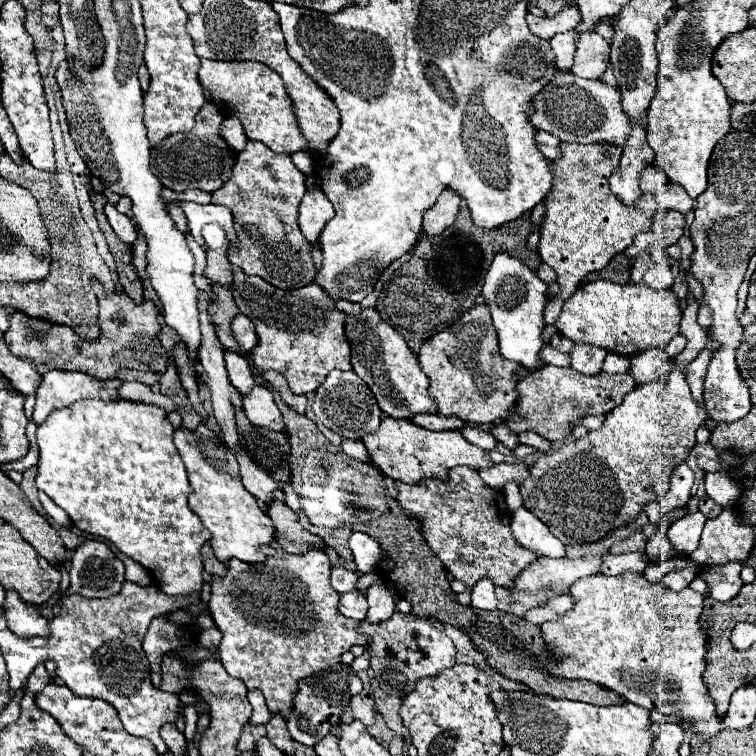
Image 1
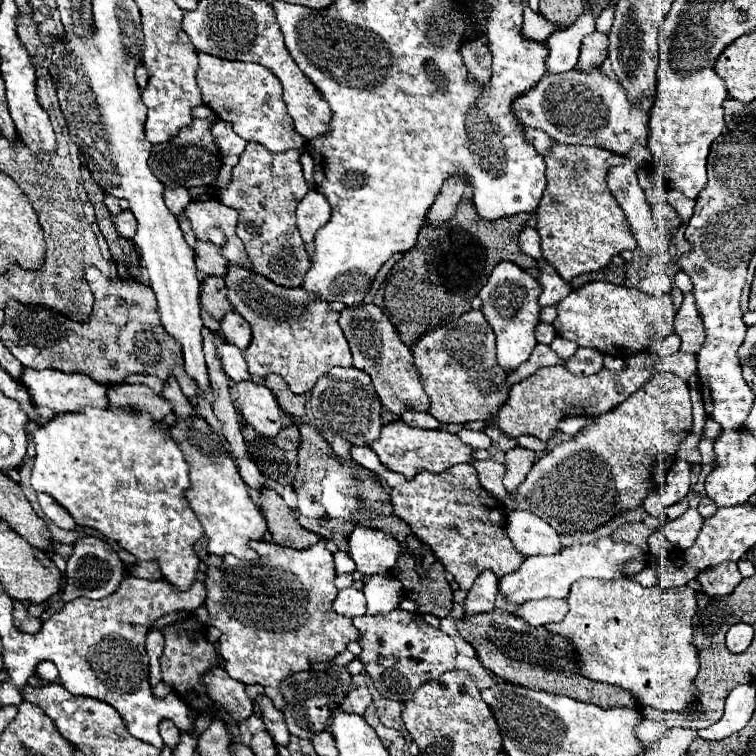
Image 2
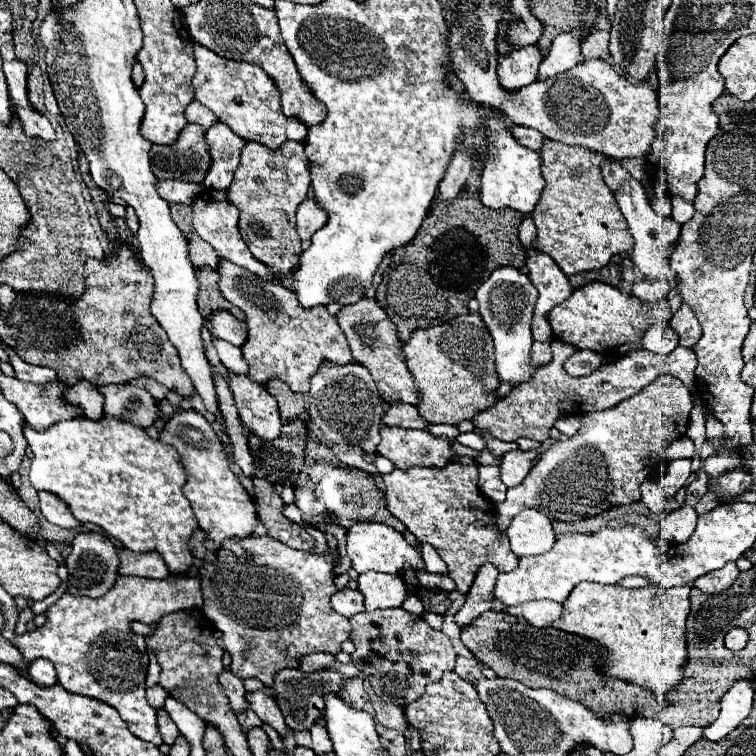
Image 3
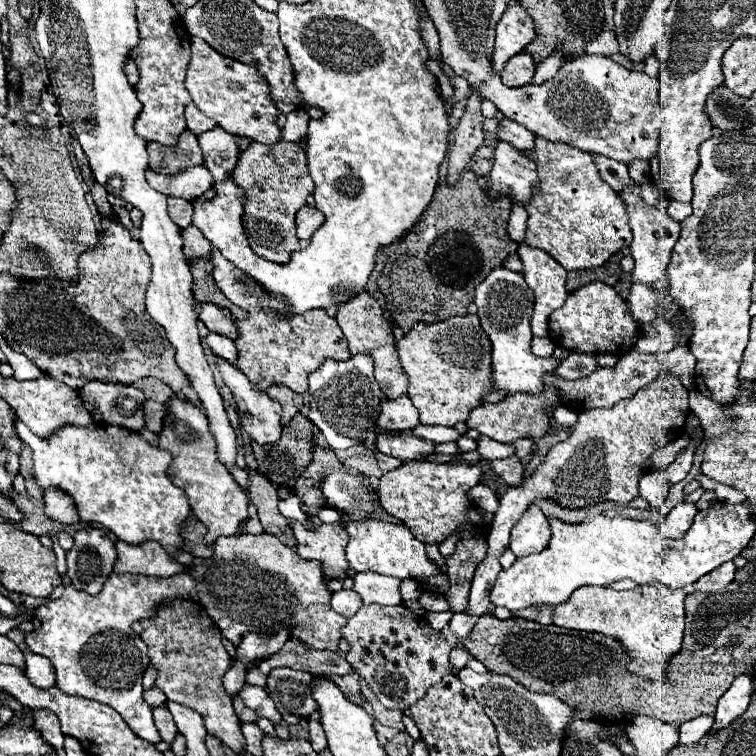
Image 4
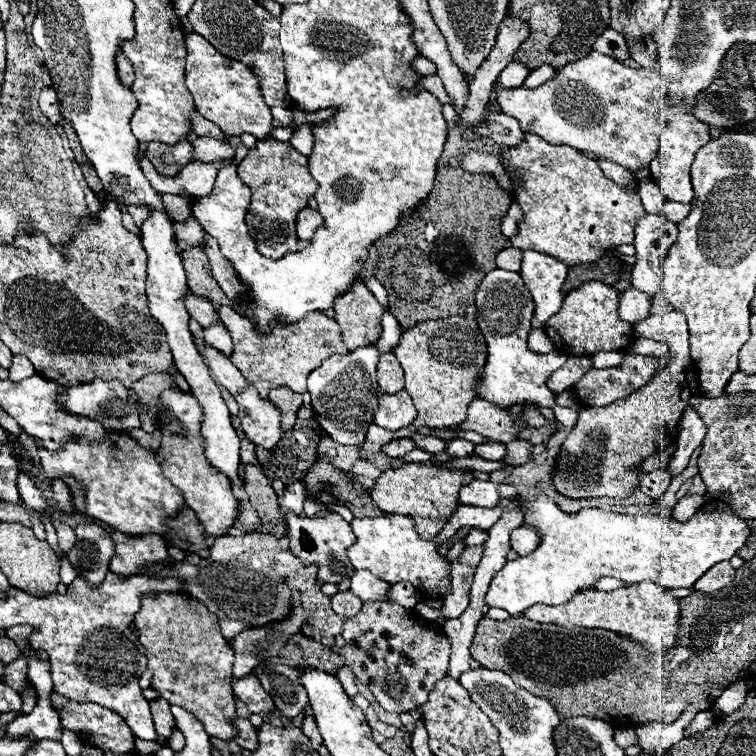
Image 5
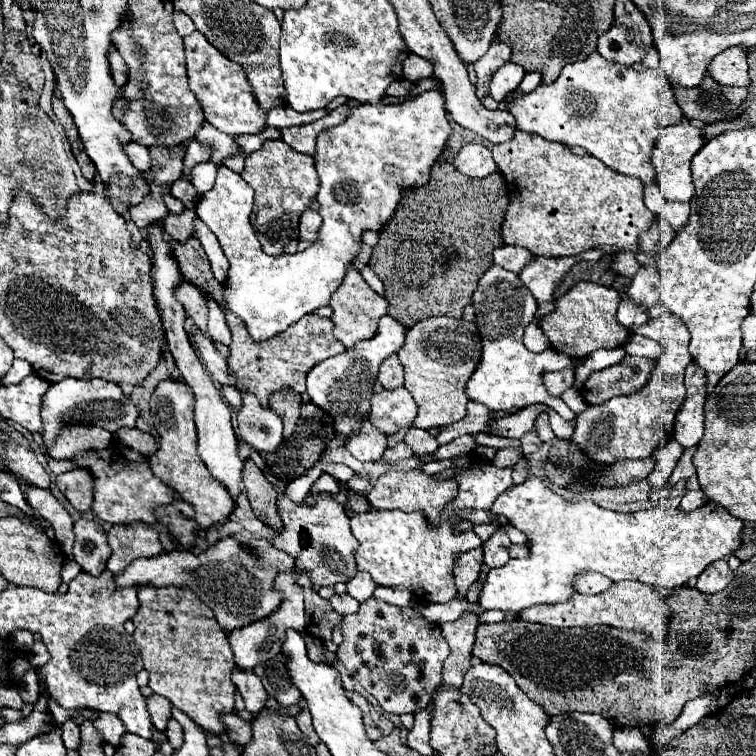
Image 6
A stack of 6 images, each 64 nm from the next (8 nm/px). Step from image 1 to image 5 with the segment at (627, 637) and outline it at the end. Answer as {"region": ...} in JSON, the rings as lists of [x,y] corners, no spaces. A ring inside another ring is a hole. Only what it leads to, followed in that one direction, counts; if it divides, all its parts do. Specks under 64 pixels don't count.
{"region":[[[628,584],[624,588],[612,592],[598,592],[598,590],[580,590],[560,606],[532,606],[522,613],[534,622],[556,624],[564,628],[604,628],[614,630],[622,636],[630,636],[632,640],[640,642],[644,648],[652,650],[654,654],[664,654],[674,646],[674,638],[678,632],[678,598],[666,592],[658,584]]]}

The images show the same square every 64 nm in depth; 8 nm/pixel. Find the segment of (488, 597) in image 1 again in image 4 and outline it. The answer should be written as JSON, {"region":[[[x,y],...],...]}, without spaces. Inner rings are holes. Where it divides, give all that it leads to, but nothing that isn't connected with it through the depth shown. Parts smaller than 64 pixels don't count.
{"region":[[[660,374],[654,382],[638,390],[632,398],[620,400],[612,408],[592,408],[582,410],[578,424],[572,428],[566,440],[554,444],[544,458],[544,462],[532,472],[522,488],[508,488],[500,500],[500,508],[494,516],[492,526],[488,528],[488,554],[484,562],[478,564],[468,608],[460,614],[454,614],[448,628],[456,636],[456,648],[450,652],[452,672],[466,668],[470,652],[464,646],[464,640],[470,636],[476,620],[488,612],[490,606],[490,588],[502,570],[500,556],[504,554],[510,530],[514,528],[516,520],[528,510],[532,500],[536,498],[552,498],[562,506],[570,508],[584,508],[602,500],[614,502],[630,502],[638,494],[638,480],[650,468],[650,456],[670,444],[672,440],[682,434],[682,426],[690,414],[688,408],[688,390],[674,374]]]}

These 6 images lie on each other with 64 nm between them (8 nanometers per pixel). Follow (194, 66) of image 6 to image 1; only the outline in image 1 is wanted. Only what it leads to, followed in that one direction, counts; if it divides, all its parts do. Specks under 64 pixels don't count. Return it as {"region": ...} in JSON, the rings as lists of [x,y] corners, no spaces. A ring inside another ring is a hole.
{"region":[[[204,60],[198,70],[198,80],[212,96],[212,104],[228,118],[238,118],[244,126],[248,140],[266,144],[272,152],[298,152],[306,150],[308,144],[298,132],[292,102],[284,90],[282,78],[262,62],[216,62]]]}

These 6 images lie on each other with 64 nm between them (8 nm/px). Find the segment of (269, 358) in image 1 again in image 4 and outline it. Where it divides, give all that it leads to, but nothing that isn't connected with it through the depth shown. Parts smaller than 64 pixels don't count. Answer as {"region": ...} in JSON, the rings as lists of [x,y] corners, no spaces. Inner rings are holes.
{"region":[[[212,248],[212,266],[214,266],[214,282],[222,290],[222,294],[236,306],[248,312],[247,319],[238,320],[227,308],[222,308],[225,316],[235,321],[238,328],[236,348],[238,360],[236,368],[250,378],[254,386],[266,392],[274,384],[284,384],[290,390],[304,394],[308,390],[308,374],[314,372],[324,360],[348,360],[348,346],[344,334],[334,318],[326,314],[326,310],[310,310],[300,316],[292,316],[286,312],[284,302],[266,294],[260,284],[256,284],[250,276],[232,266],[220,252]]]}

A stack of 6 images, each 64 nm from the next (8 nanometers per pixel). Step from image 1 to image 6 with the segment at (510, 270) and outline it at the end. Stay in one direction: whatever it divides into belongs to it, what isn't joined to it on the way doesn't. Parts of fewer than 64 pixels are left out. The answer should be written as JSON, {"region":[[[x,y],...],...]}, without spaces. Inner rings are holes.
{"region":[[[490,264],[490,268],[478,280],[478,288],[472,296],[472,306],[476,308],[476,328],[482,338],[482,358],[466,384],[468,400],[484,404],[490,412],[502,414],[520,412],[530,404],[542,402],[554,408],[564,420],[572,422],[576,414],[560,398],[552,398],[542,382],[544,372],[570,368],[572,360],[556,350],[534,354],[524,348],[522,334],[534,320],[536,298],[532,296],[532,292],[528,292],[528,288],[524,288],[518,274],[508,272],[498,264]]]}

